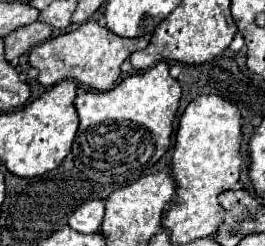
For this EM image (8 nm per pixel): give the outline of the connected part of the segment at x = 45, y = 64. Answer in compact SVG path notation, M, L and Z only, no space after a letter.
M85 21L77 29L33 47L29 53L29 65L39 71L37 81L43 87L51 87L63 79L77 79L83 85L89 85L97 91L105 91L117 83L121 75L121 69L119 69L121 63L133 51L145 49L147 43L149 43L147 39L139 39L139 37L137 39L117 37L109 29L99 27L97 21Z

